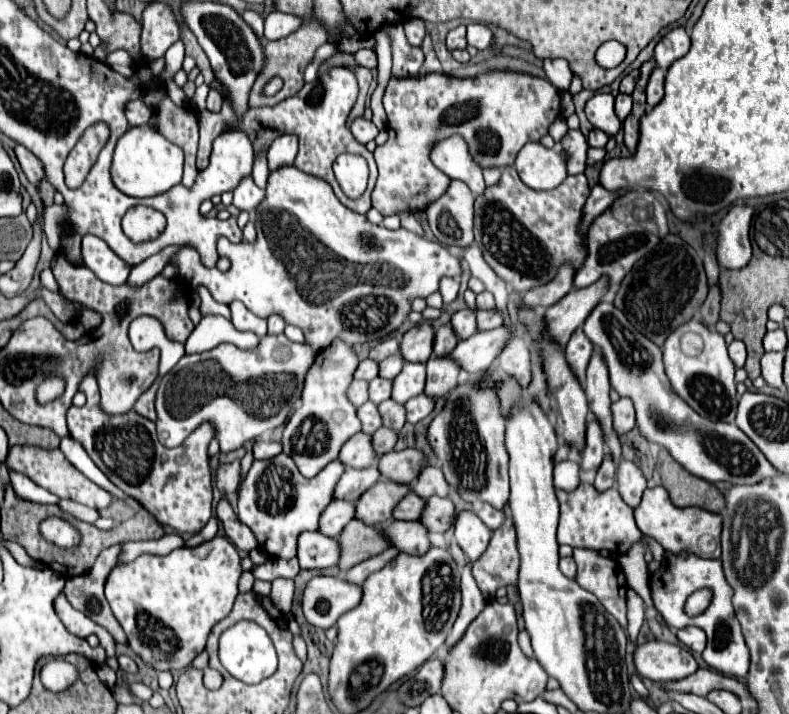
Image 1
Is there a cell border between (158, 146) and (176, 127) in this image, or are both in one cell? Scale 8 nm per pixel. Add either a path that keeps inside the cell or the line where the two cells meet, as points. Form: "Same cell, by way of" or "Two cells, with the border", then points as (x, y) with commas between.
Two cells, with the border (157, 130), (168, 141), (171, 141), (174, 145), (179, 145), (184, 152), (185, 161), (181, 184)

